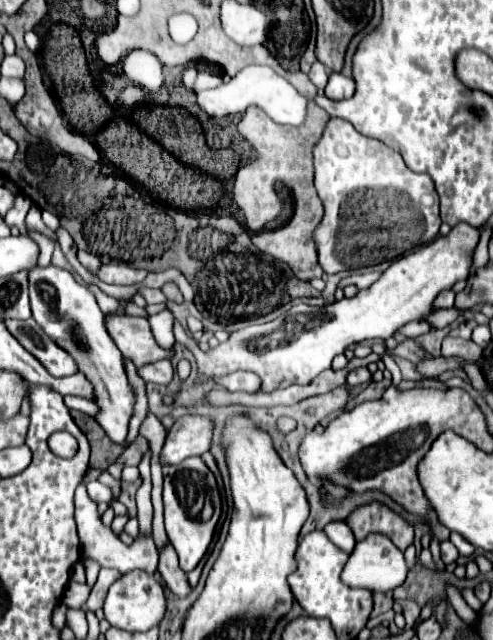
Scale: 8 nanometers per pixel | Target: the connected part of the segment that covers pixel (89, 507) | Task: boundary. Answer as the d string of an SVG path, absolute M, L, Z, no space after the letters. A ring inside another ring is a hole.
M81 483L75 491L75 521L77 521L77 533L79 533L79 539L81 539L81 549L83 549L83 557L89 557L89 559L95 559L101 567L111 567L111 569L117 569L121 571L123 575L125 573L131 573L135 569L139 571L145 571L149 575L153 575L157 571L157 561L159 561L159 555L157 555L157 547L153 543L153 537L151 535L139 535L133 545L125 545L111 529L107 529L103 523L101 523L101 517L97 513L97 505L89 499L87 491L85 491L85 485Z

